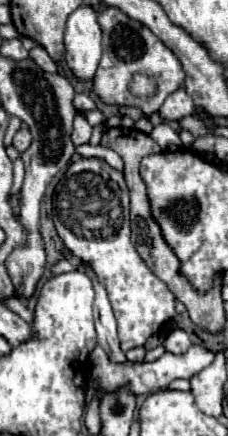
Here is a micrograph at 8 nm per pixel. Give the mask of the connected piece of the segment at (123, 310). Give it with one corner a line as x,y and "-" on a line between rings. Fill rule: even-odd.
98,159
72,163
54,191
54,225
64,247
82,263
90,265
98,281
106,287
118,321
122,351
144,345
164,323
178,315
172,291
142,263
130,239
128,187
122,171

